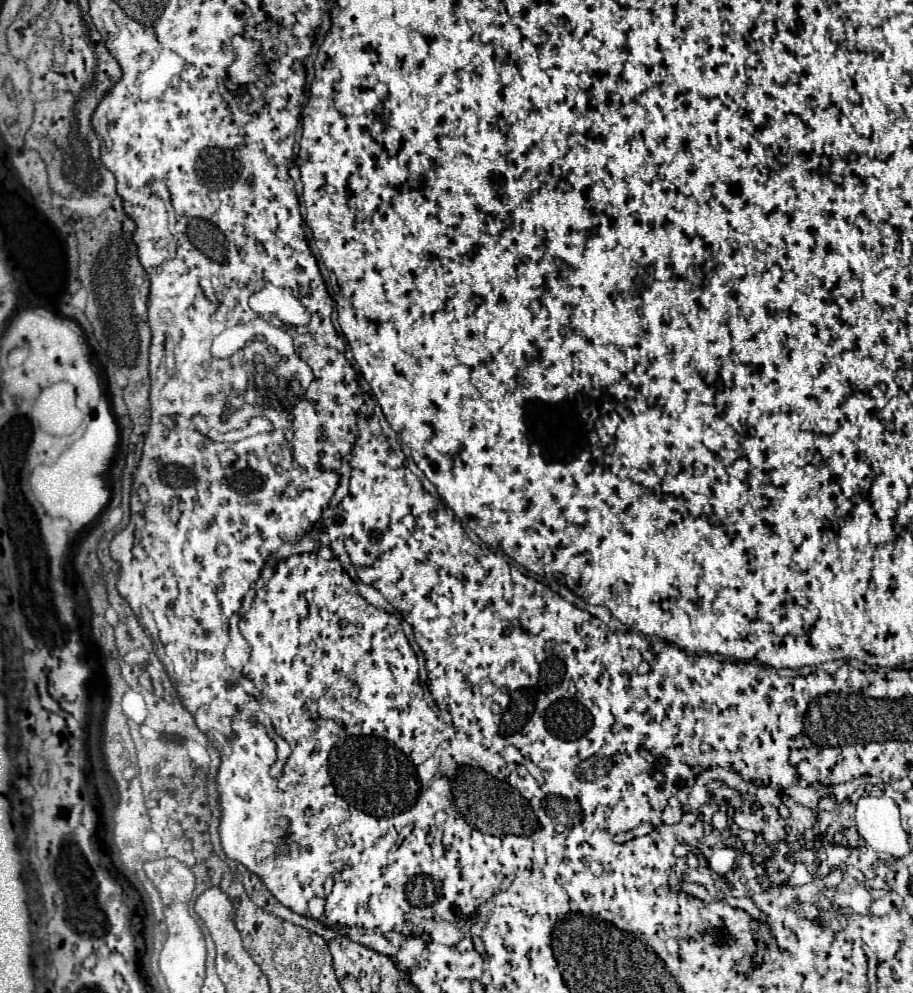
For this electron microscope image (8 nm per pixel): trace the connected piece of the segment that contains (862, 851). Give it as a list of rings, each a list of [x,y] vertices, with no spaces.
[[[859,846],[851,850],[851,854],[847,859],[846,865],[850,864],[858,869],[872,868],[877,860],[877,853],[872,848]]]

